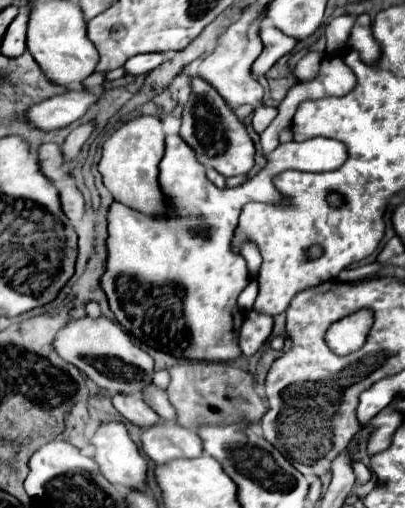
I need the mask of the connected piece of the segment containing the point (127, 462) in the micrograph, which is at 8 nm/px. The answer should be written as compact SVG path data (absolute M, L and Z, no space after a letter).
M104 423L90 443L96 447L94 459L110 483L126 489L146 489L148 463L138 445L130 439L126 425Z

